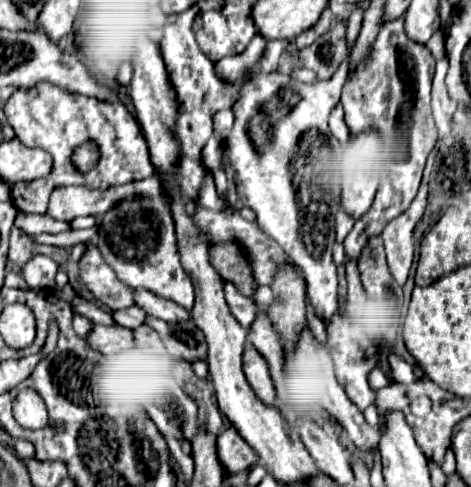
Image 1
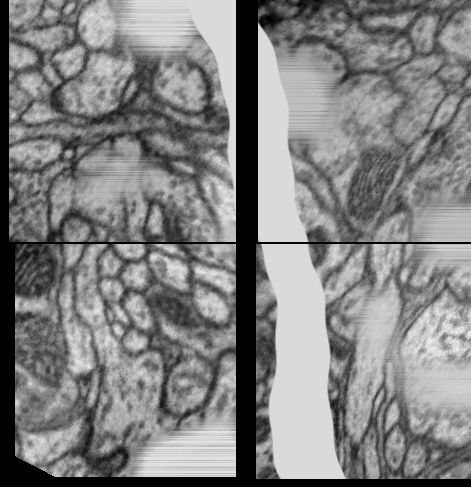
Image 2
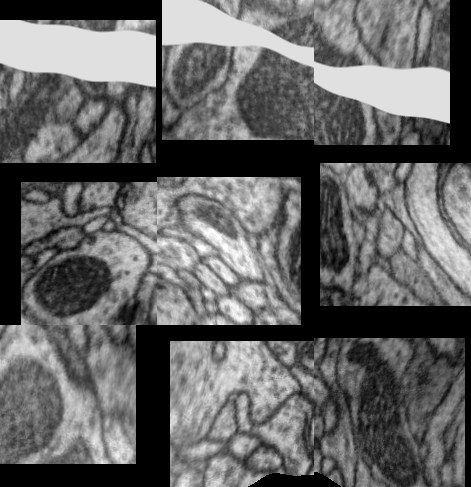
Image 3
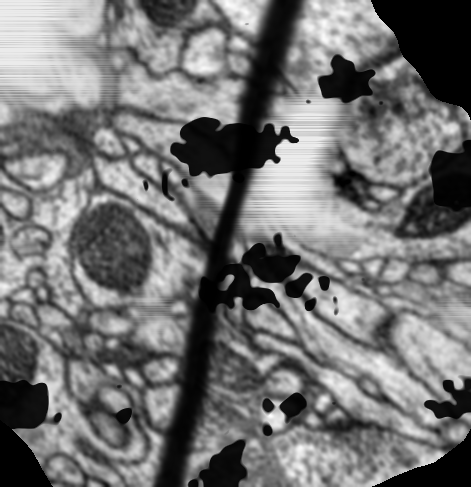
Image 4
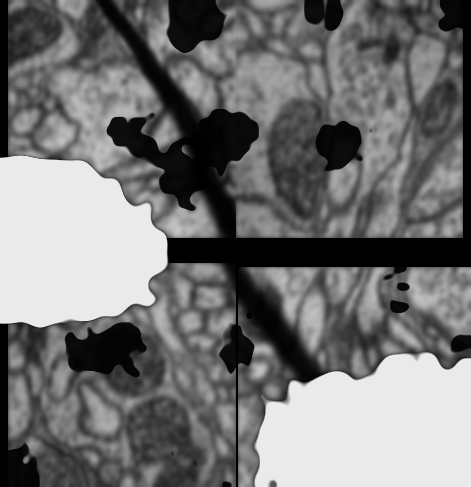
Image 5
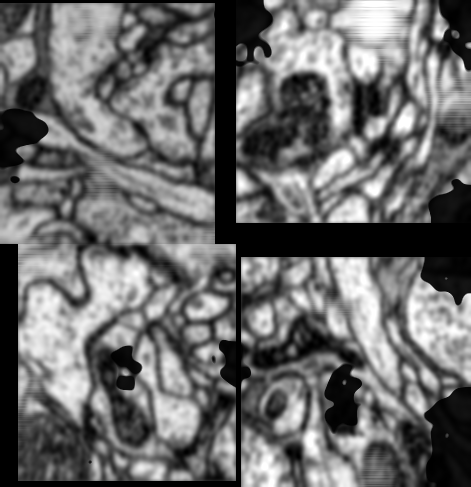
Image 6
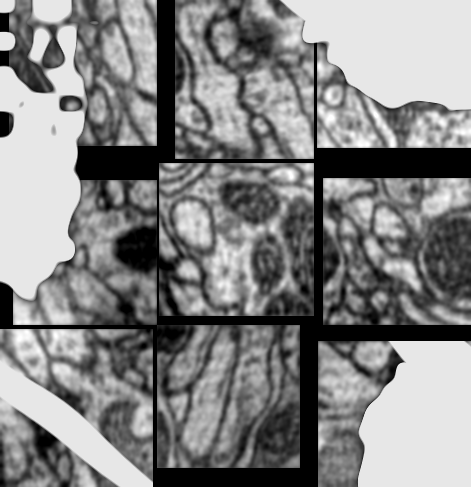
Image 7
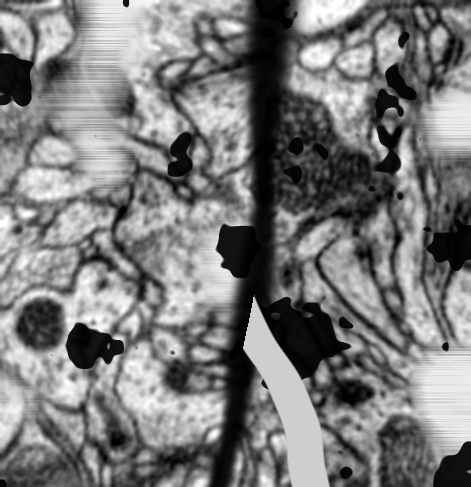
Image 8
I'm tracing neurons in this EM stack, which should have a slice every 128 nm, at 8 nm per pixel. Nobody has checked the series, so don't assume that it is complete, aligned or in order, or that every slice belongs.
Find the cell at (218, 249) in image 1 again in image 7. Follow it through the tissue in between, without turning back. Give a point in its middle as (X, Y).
(272, 98)

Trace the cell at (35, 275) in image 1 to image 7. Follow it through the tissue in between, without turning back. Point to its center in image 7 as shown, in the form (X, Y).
(379, 300)

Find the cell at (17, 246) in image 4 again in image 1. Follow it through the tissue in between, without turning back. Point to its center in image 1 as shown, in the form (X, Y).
(87, 156)

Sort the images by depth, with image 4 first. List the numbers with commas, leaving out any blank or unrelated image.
4, 7, 1, 5, 2, 6, 8, 3

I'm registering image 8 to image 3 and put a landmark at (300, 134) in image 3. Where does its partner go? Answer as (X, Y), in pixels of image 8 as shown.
(280, 206)

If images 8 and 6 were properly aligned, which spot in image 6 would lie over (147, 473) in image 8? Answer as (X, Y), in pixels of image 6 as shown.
(151, 466)

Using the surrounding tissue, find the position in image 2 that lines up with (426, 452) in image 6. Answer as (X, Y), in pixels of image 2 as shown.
(352, 467)

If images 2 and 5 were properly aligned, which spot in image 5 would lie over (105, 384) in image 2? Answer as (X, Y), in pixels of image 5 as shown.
(229, 427)

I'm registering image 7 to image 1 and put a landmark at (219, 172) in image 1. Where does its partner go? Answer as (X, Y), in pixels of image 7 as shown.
(231, 24)

